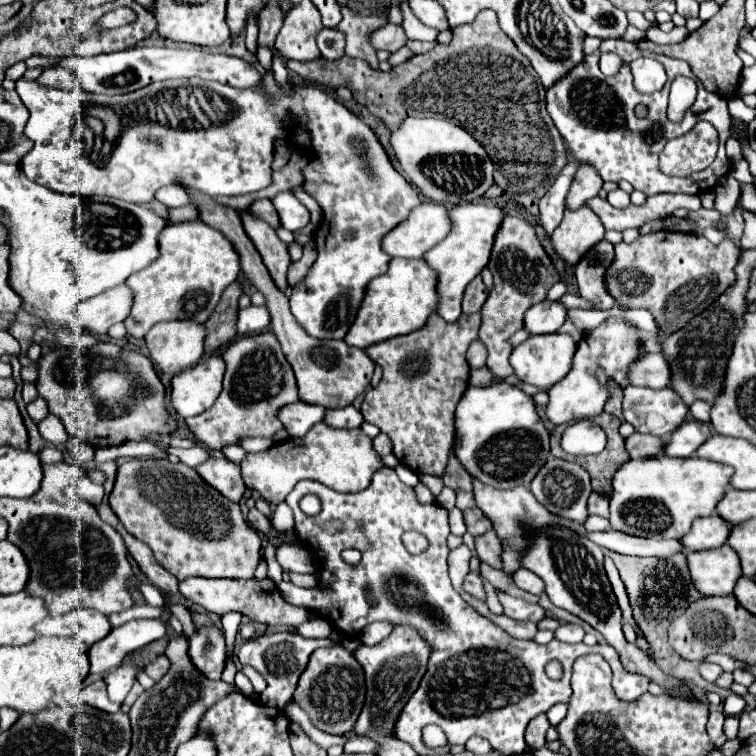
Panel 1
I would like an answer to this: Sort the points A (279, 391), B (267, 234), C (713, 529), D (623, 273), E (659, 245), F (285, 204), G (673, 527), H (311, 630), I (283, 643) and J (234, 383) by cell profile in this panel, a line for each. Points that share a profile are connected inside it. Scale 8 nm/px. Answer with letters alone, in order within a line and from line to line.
A J
B
C
D E
F
G
H
I

